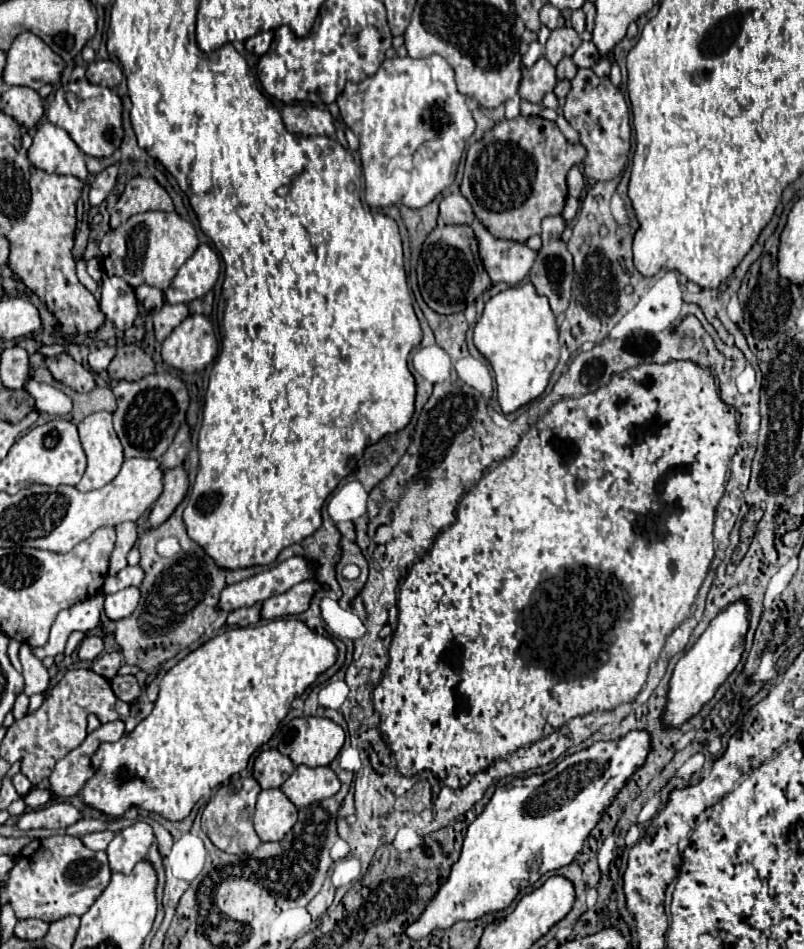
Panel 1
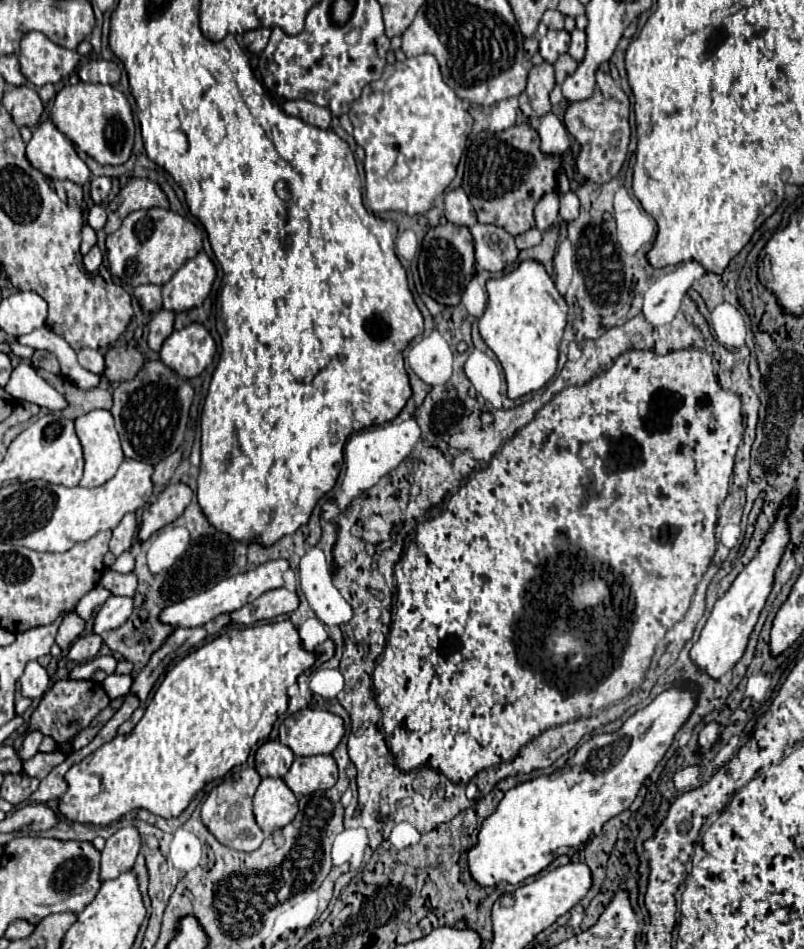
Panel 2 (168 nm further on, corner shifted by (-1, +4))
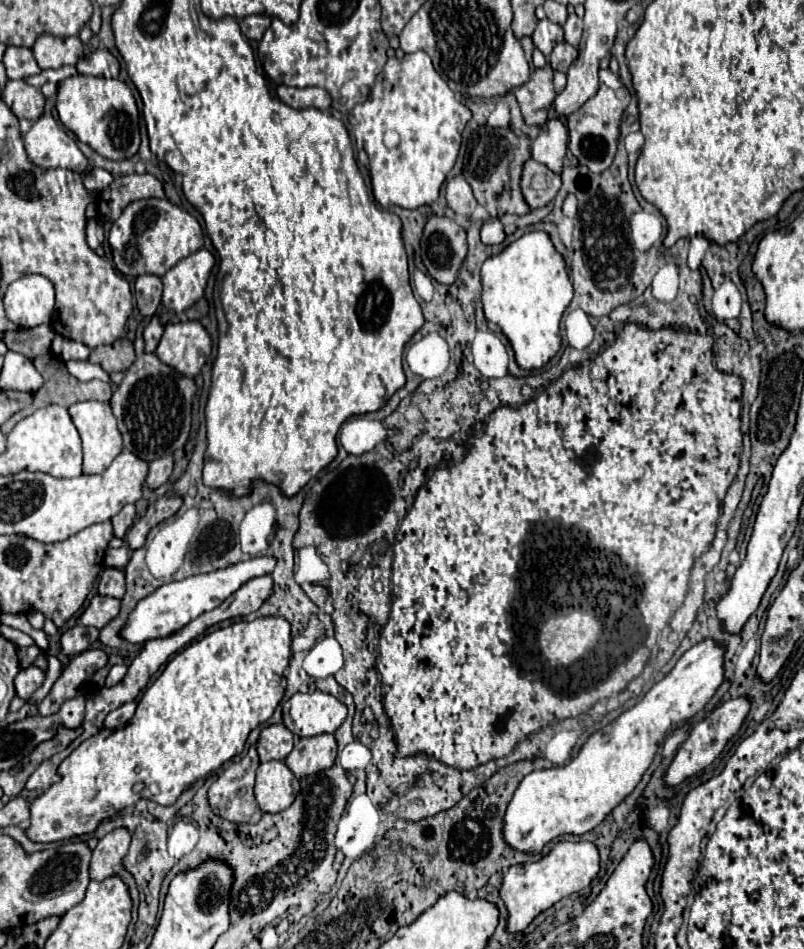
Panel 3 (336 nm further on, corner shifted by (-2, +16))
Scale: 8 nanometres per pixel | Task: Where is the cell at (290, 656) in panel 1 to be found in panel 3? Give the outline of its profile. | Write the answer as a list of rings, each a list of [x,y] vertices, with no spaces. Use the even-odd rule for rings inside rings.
[[[279,616],[255,618],[253,622],[233,622],[227,628],[219,628],[201,640],[191,642],[167,662],[163,674],[145,690],[135,716],[123,730],[103,730],[101,734],[91,736],[61,762],[61,780],[31,802],[31,826],[27,828],[27,836],[35,842],[57,842],[95,832],[99,822],[127,806],[133,806],[139,798],[153,800],[163,806],[175,804],[189,784],[241,754],[249,732],[271,718],[285,694],[283,672],[289,662],[291,624]],[[137,782],[145,784],[141,794],[133,792],[133,784]]]

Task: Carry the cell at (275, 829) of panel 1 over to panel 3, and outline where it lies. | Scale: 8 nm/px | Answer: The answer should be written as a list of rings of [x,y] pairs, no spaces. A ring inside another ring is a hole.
[[[271,760],[257,768],[255,798],[263,812],[275,814],[287,810],[299,794],[299,778],[285,766],[285,762]]]

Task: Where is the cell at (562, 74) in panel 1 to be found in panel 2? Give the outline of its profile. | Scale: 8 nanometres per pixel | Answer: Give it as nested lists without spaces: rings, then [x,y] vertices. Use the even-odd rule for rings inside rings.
[[[562,54],[556,62],[554,62],[554,70],[556,70],[556,84],[562,84],[566,76],[570,76],[572,72],[576,72],[578,62],[574,62],[568,54]]]

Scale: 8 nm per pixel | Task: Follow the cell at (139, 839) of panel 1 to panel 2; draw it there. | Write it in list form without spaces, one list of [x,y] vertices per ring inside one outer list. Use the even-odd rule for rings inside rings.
[[[122,828],[106,840],[100,860],[100,880],[118,878],[122,872],[128,872],[134,866],[134,860],[140,852],[142,838],[136,828]]]

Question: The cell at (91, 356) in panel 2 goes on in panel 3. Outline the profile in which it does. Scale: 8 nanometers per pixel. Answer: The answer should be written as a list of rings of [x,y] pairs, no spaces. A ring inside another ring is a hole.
[[[55,336],[51,348],[61,360],[87,360],[91,354],[91,348],[87,348],[83,342],[75,342],[63,336]]]

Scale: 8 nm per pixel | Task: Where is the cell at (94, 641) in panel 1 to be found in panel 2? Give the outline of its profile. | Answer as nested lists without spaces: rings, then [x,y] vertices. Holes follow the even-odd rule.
[[[88,634],[88,636],[80,636],[74,640],[74,644],[70,646],[68,658],[74,662],[86,662],[90,658],[94,658],[98,654],[102,646],[102,638],[96,634]]]

